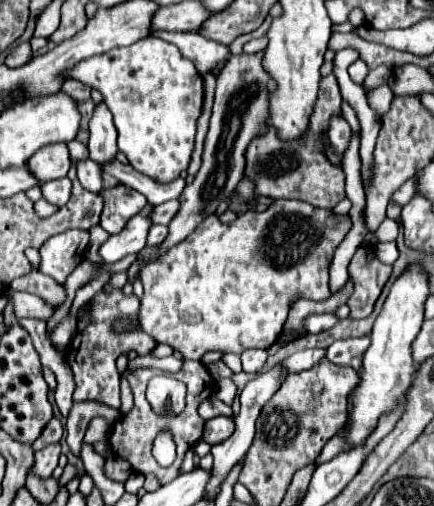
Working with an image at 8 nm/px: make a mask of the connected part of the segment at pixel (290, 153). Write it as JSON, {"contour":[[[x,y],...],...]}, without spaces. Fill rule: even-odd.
{"contour":[[[334,75],[322,77],[318,99],[314,103],[314,113],[310,117],[304,137],[294,141],[282,141],[272,125],[264,133],[254,137],[246,149],[246,169],[244,177],[254,181],[254,191],[272,199],[300,199],[316,207],[332,209],[340,203],[344,193],[344,171],[340,165],[332,165],[326,157],[326,147],[322,137],[330,125],[330,117],[342,113],[342,95]]]}

